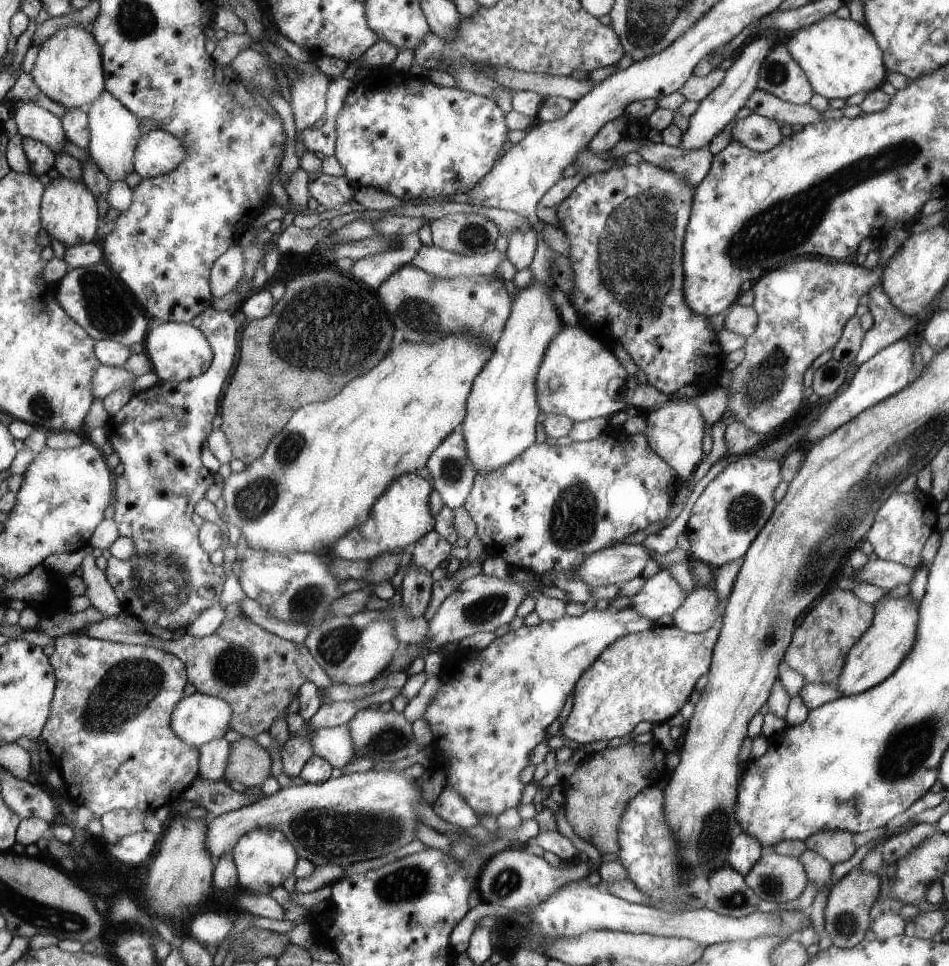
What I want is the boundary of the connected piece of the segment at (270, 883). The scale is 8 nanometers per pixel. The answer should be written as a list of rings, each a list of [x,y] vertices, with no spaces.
[[[266,827],[246,833],[237,842],[231,855],[237,868],[240,886],[244,890],[266,894],[270,894],[277,886],[285,886],[286,880],[294,874],[294,868],[299,858],[296,847],[282,831]]]

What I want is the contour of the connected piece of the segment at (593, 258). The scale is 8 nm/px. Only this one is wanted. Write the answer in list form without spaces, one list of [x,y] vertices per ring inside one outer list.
[[[640,161],[634,165],[614,165],[602,173],[589,174],[570,194],[566,197],[557,208],[557,216],[559,218],[559,228],[566,233],[569,238],[570,250],[566,255],[573,266],[575,272],[575,288],[572,294],[572,306],[574,306],[580,326],[590,334],[602,338],[604,342],[610,344],[611,340],[616,340],[618,344],[622,344],[628,351],[631,358],[634,359],[638,368],[644,370],[647,376],[647,383],[657,388],[664,394],[676,395],[680,389],[685,386],[702,383],[706,386],[704,392],[714,388],[712,382],[716,382],[720,378],[720,368],[724,364],[724,354],[722,347],[718,346],[718,340],[714,342],[714,332],[708,326],[708,318],[704,318],[701,314],[696,314],[685,301],[685,271],[684,271],[684,244],[685,234],[688,232],[689,218],[692,214],[693,198],[696,196],[695,186],[690,184],[686,179],[679,177],[673,170],[663,169],[648,161]]]

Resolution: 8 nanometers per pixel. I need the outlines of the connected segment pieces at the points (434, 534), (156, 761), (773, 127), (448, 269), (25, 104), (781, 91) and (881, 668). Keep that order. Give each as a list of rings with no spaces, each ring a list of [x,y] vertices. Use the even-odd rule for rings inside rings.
[[[434,528],[420,541],[415,542],[411,562],[431,574],[444,560],[448,560],[452,548],[448,540]]]
[[[82,632],[72,633],[57,638],[57,649],[51,656],[51,661],[57,670],[58,686],[53,702],[50,720],[43,733],[48,742],[48,749],[52,757],[52,765],[55,765],[64,779],[66,790],[73,803],[77,806],[87,805],[102,818],[106,813],[116,809],[138,809],[156,811],[162,806],[170,806],[182,798],[186,788],[198,778],[198,747],[189,745],[181,738],[172,727],[172,714],[177,702],[184,697],[184,686],[189,682],[184,662],[176,655],[146,645],[134,645],[105,641],[92,638]]]
[[[756,113],[736,120],[731,128],[732,140],[741,142],[750,150],[765,153],[782,140],[782,130],[777,120],[772,120]]]
[[[422,245],[411,265],[437,275],[438,278],[450,280],[454,277],[470,275],[495,275],[498,265],[507,258],[505,252],[494,249],[481,255],[461,255],[451,253],[436,245]]]
[[[18,101],[11,107],[20,133],[52,145],[58,154],[64,152],[64,146],[70,140],[63,118],[34,101]]]
[[[786,43],[770,49],[758,77],[757,88],[795,105],[805,105],[815,93],[808,75],[790,54]]]
[[[911,593],[894,598],[884,595],[875,604],[873,624],[862,634],[848,654],[836,686],[842,696],[859,695],[885,681],[905,661],[917,640],[917,626],[921,607]]]

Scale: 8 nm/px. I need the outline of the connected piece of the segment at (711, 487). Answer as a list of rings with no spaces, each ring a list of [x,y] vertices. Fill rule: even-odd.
[[[748,454],[725,466],[708,484],[700,486],[684,530],[696,559],[717,568],[747,553],[776,508],[774,489],[783,480],[781,466],[782,461]]]

